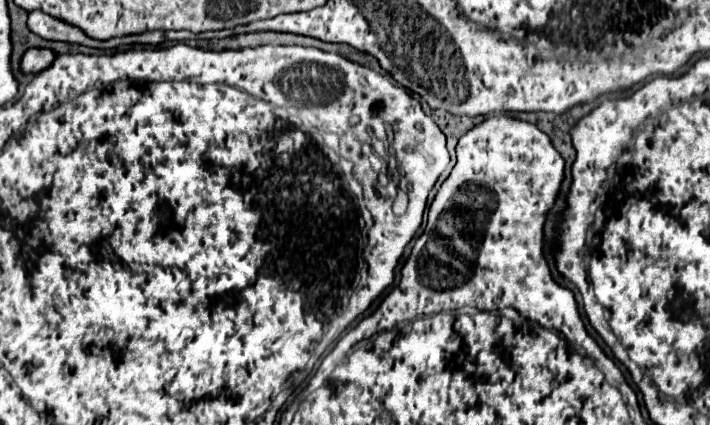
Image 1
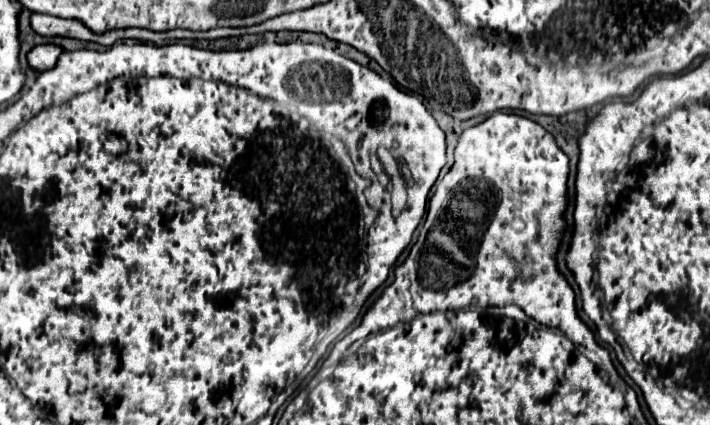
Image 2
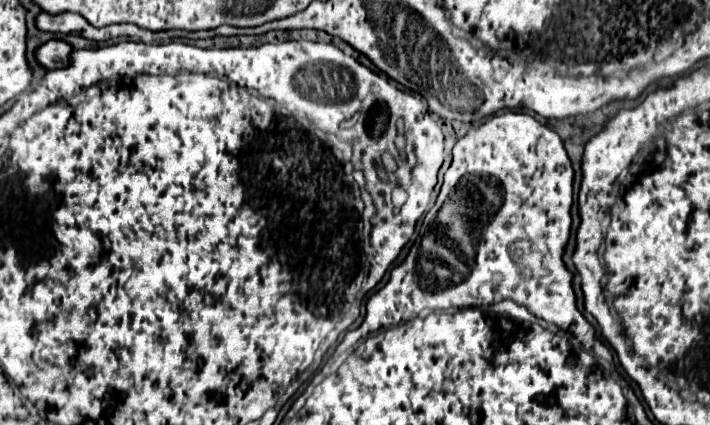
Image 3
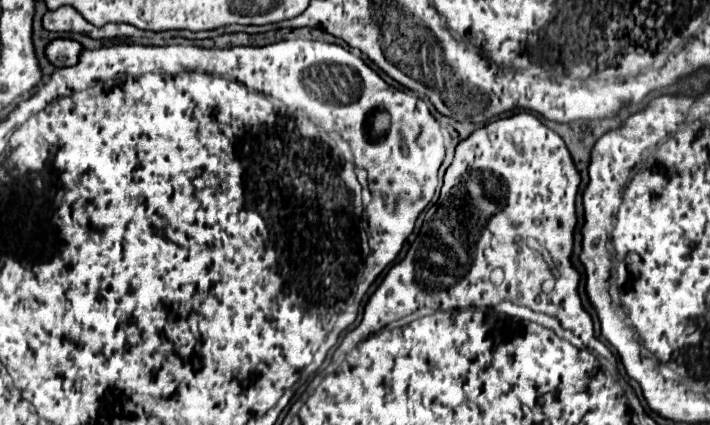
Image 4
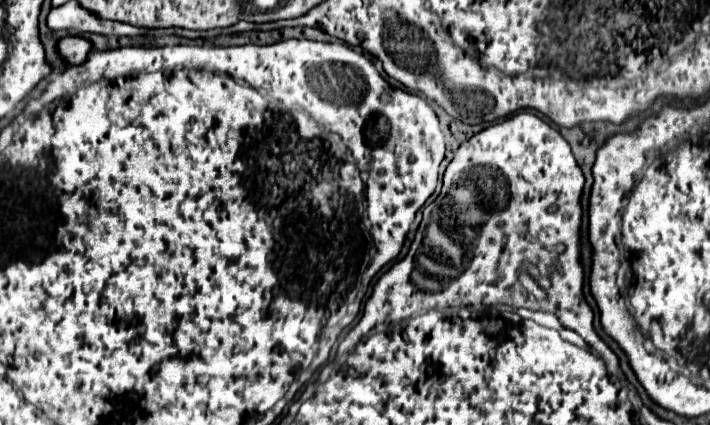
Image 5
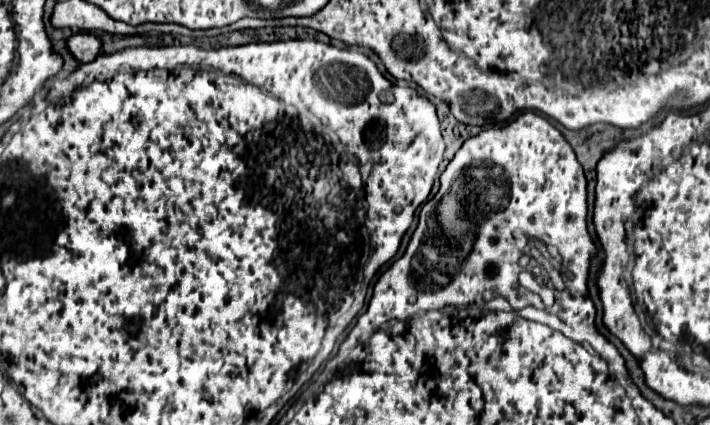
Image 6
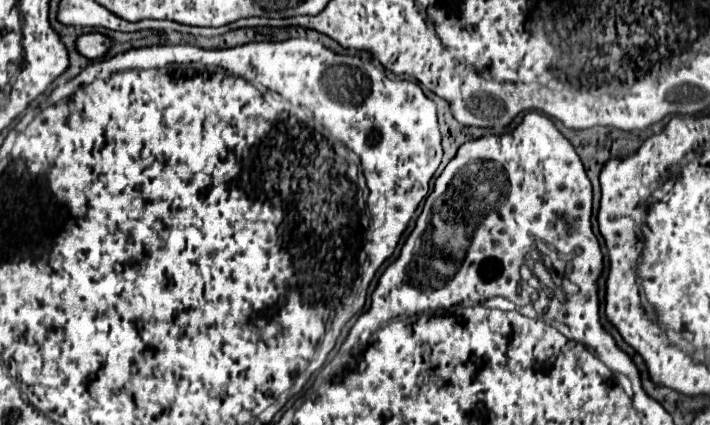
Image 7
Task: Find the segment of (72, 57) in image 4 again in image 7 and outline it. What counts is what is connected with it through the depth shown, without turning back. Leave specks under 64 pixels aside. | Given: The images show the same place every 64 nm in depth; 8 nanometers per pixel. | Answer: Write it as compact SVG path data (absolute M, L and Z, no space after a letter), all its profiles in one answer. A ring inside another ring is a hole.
M90 32L90 34L80 34L76 38L76 50L88 58L88 60L98 60L106 54L110 46L110 40L98 32Z

